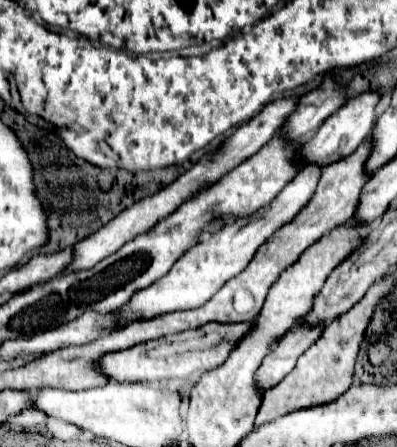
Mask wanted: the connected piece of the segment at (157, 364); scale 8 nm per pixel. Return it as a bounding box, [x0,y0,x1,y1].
[97,324,251,382]

